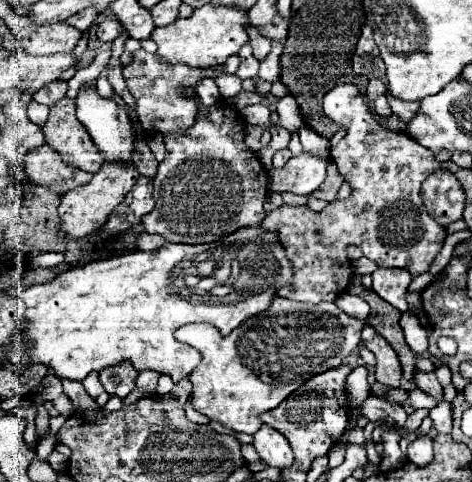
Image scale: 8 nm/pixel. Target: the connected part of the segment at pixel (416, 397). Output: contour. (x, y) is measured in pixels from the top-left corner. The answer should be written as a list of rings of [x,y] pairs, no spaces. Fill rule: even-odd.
[[[417,388],[409,392],[407,402],[409,402],[413,408],[427,408],[427,410],[431,410],[433,406],[437,406],[437,400],[433,400],[431,396],[423,394],[423,392],[421,392],[421,390],[417,390]]]

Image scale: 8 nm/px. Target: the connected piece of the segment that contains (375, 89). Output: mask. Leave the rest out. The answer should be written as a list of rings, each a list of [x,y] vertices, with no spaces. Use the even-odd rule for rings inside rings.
[[[375,78],[375,80],[369,80],[369,86],[367,86],[367,100],[373,102],[377,96],[385,94],[385,82],[381,78]]]

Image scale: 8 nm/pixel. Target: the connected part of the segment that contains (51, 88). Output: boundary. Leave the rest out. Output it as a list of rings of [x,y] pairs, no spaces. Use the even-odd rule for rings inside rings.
[[[55,80],[55,82],[43,86],[43,90],[35,92],[35,94],[33,94],[33,100],[39,102],[39,104],[45,104],[45,106],[53,106],[53,104],[59,102],[65,94],[67,94],[67,82]]]

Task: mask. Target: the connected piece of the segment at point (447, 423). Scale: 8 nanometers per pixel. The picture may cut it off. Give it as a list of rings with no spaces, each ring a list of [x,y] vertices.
[[[439,402],[439,406],[431,410],[431,420],[439,434],[451,434],[451,406],[449,406],[449,402]]]

